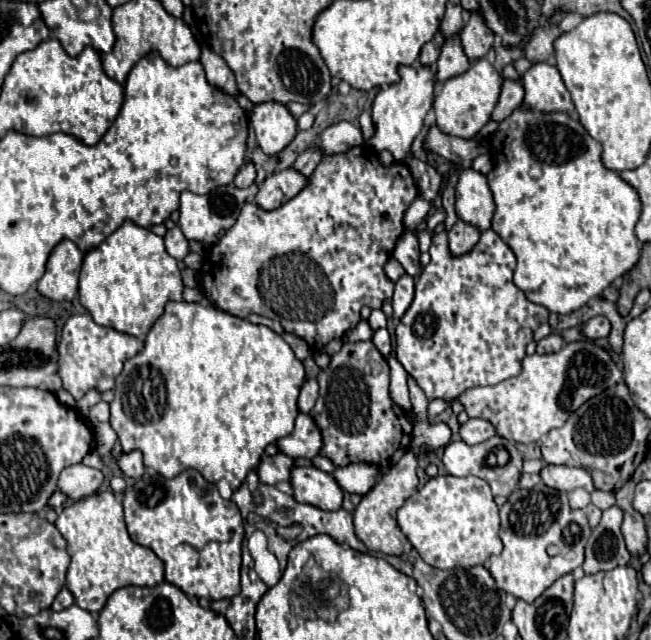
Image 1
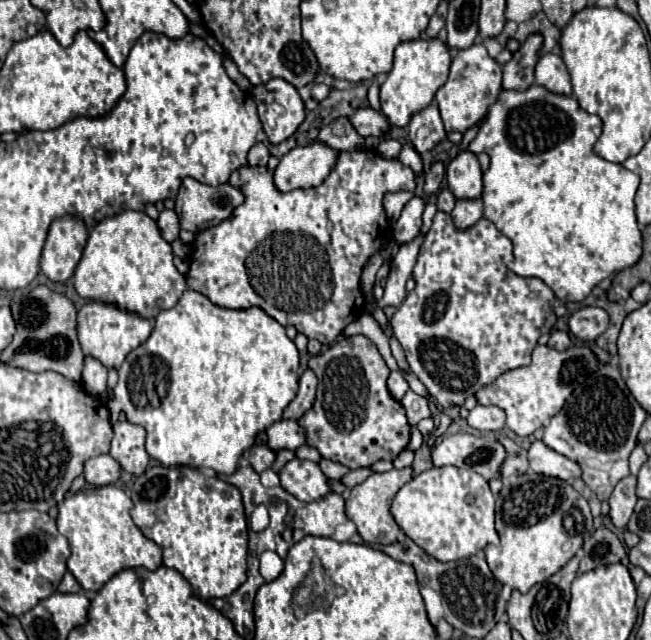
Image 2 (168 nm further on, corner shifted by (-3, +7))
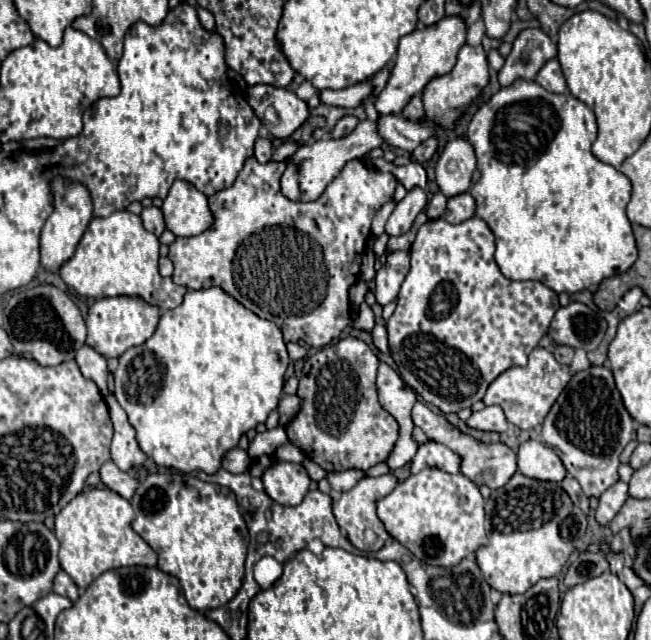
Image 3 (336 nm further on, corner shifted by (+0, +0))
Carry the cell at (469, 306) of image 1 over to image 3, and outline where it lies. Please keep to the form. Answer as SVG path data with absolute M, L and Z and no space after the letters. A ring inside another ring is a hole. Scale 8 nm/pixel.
M472 216L460 224L450 224L446 222L444 218L436 218L436 220L428 220L426 224L420 226L418 234L416 234L416 240L410 248L410 272L406 274L406 280L402 282L402 288L400 288L400 294L396 298L396 310L394 314L390 316L390 320L386 322L386 330L388 330L388 348L390 348L390 356L394 358L396 366L398 366L398 374L402 376L402 380L428 404L436 406L440 412L444 414L450 414L450 412L460 412L462 408L470 408L474 402L482 400L484 398L484 392L486 388L490 386L490 382L500 376L504 370L512 368L512 366L526 366L528 362L528 354L538 346L540 338L548 332L548 326L552 322L552 316L556 314L556 310L560 308L558 304L558 294L552 292L548 286L536 282L536 280L530 280L530 282L514 282L514 280L508 280L496 260L494 260L494 234L492 230L488 228L488 224L478 218L478 216Z

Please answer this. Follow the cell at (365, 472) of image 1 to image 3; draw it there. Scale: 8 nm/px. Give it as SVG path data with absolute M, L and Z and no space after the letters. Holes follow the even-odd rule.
M308 458L302 462L302 466L306 468L306 472L308 472L310 480L316 480L316 482L318 482L318 480L322 480L322 478L326 476L326 472L324 472L316 462L312 462L312 460L308 460Z

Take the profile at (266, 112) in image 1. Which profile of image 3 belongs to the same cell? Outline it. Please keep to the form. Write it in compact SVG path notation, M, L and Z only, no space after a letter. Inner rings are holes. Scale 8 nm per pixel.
M258 84L258 86L250 86L246 94L248 94L248 104L254 108L254 112L260 120L264 120L266 108L276 110L278 124L264 122L274 138L288 138L294 130L298 130L302 126L302 122L310 114L308 104L304 100L300 100L288 88Z

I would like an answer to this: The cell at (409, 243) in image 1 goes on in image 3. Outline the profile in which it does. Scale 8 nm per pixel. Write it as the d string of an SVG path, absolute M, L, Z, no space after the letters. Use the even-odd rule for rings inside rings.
M422 188L408 190L408 194L400 202L396 202L396 208L390 214L390 218L386 222L386 228L384 228L386 234L388 236L398 236L398 234L408 232L414 218L418 216L418 212L424 210L426 202L428 202L428 198L426 198Z

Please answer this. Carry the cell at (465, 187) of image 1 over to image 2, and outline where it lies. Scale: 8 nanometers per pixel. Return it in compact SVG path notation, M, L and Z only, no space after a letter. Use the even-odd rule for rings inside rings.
M463 151L447 165L447 185L457 199L481 199L483 171L473 153Z

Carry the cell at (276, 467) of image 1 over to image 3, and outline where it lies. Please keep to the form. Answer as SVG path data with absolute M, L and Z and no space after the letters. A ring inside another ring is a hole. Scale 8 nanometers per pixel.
M232 448L224 454L222 458L222 468L232 472L232 474L240 474L240 472L246 472L250 466L250 458L246 454L246 450L240 450L240 448Z

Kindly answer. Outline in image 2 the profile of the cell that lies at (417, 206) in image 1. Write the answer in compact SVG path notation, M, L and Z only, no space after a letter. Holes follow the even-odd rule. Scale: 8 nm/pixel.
M395 191L395 193L387 193L387 197L383 199L383 207L385 213L391 221L395 221L399 217L399 213L403 211L403 205L407 205L407 201L411 201L411 197L415 197L415 193L411 191Z

